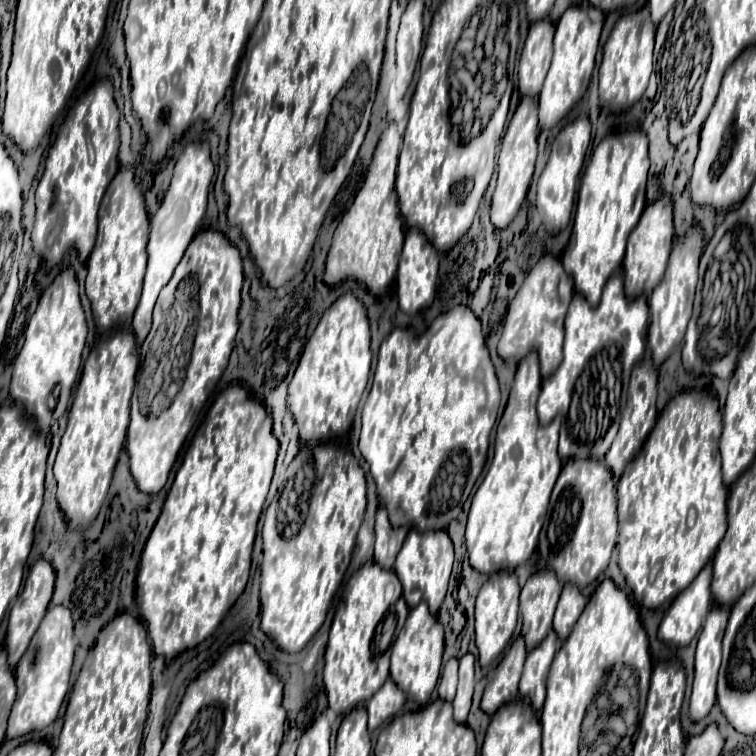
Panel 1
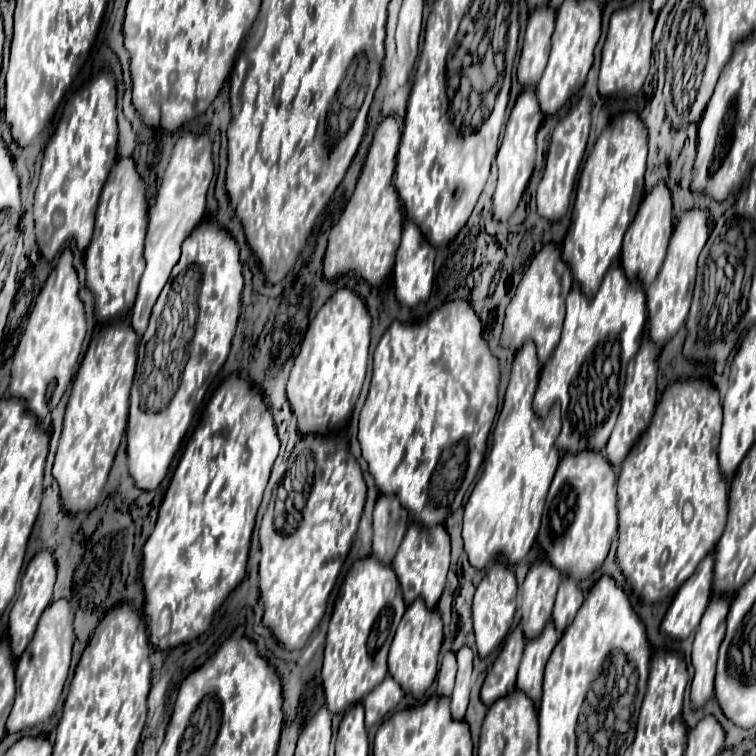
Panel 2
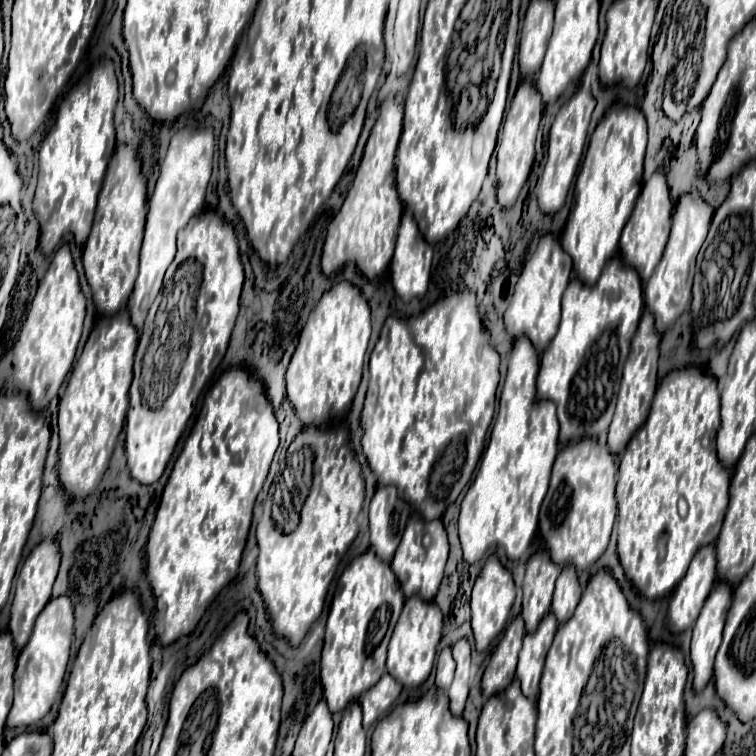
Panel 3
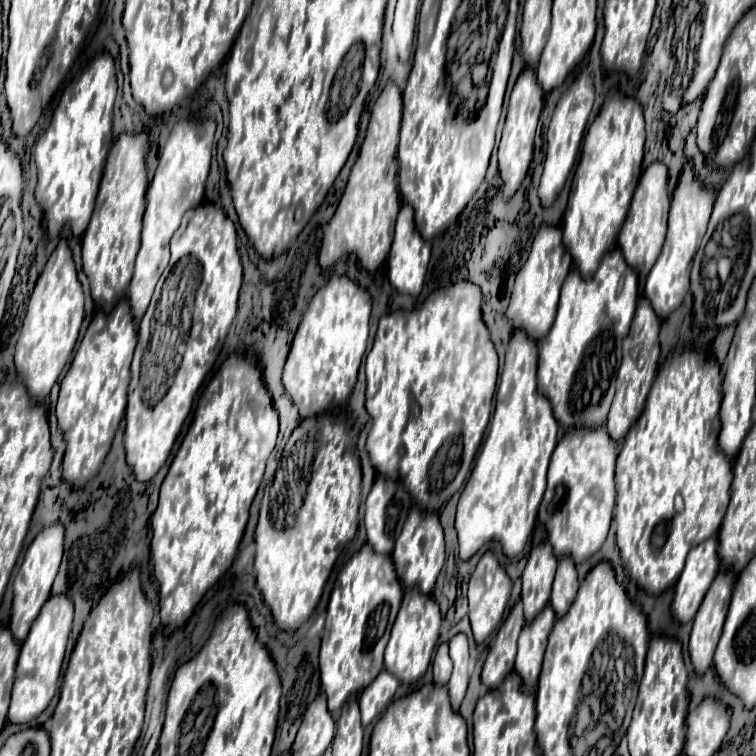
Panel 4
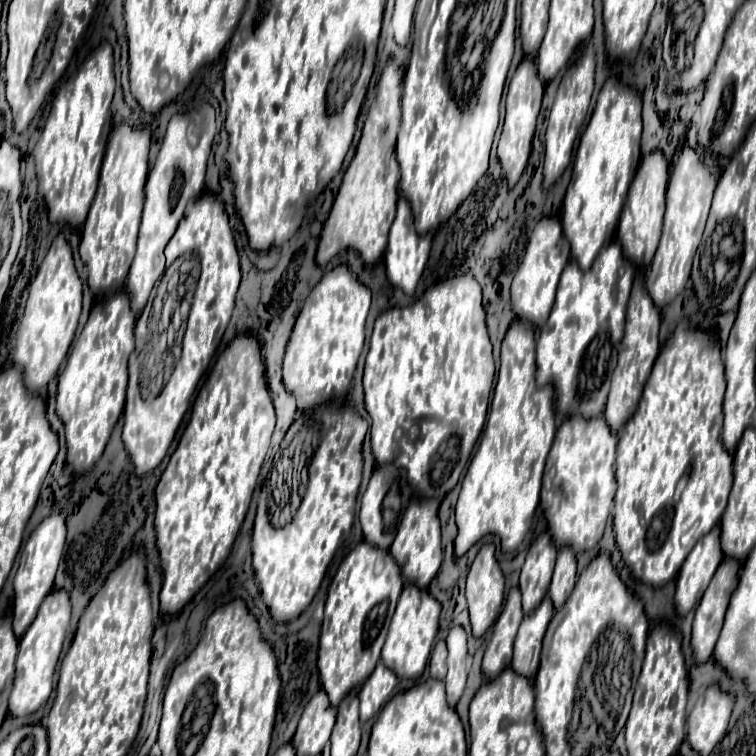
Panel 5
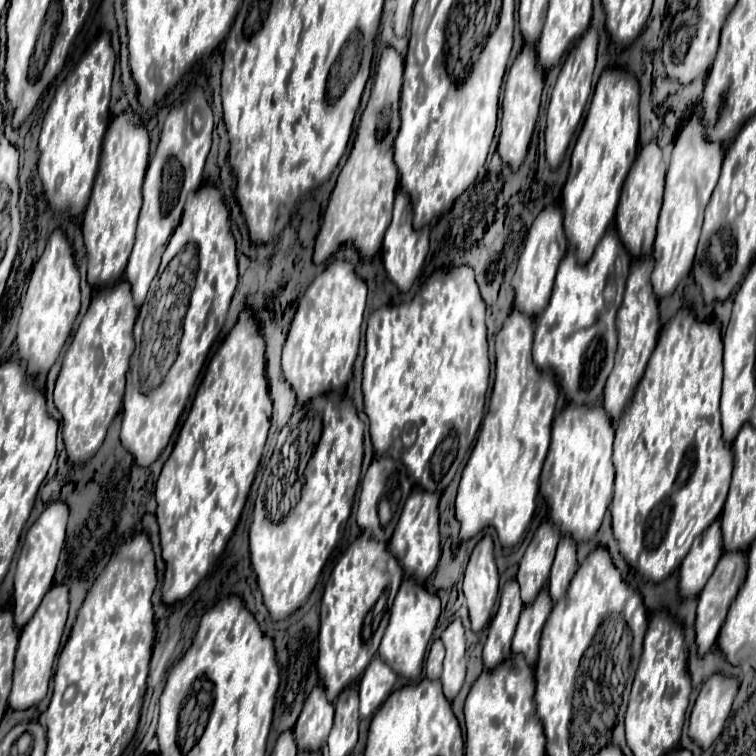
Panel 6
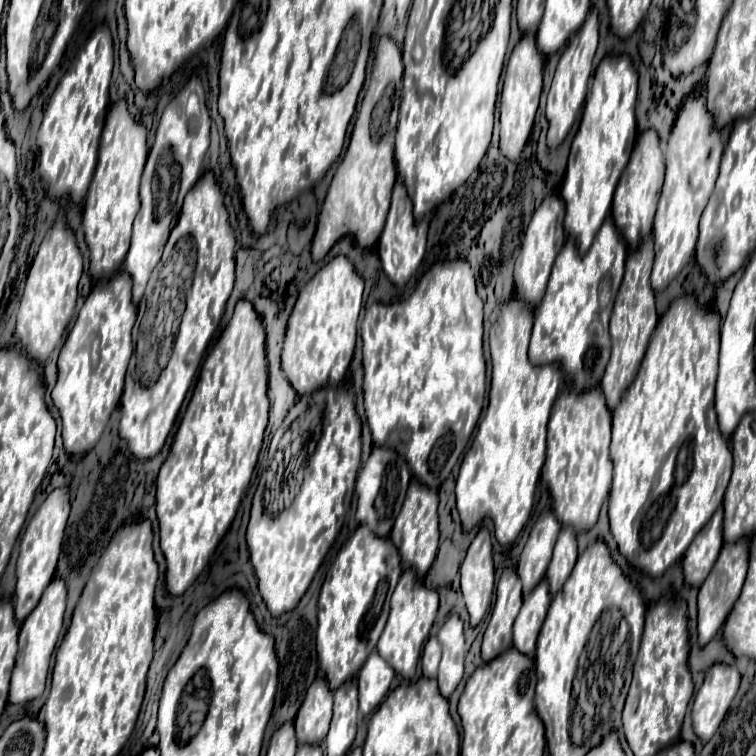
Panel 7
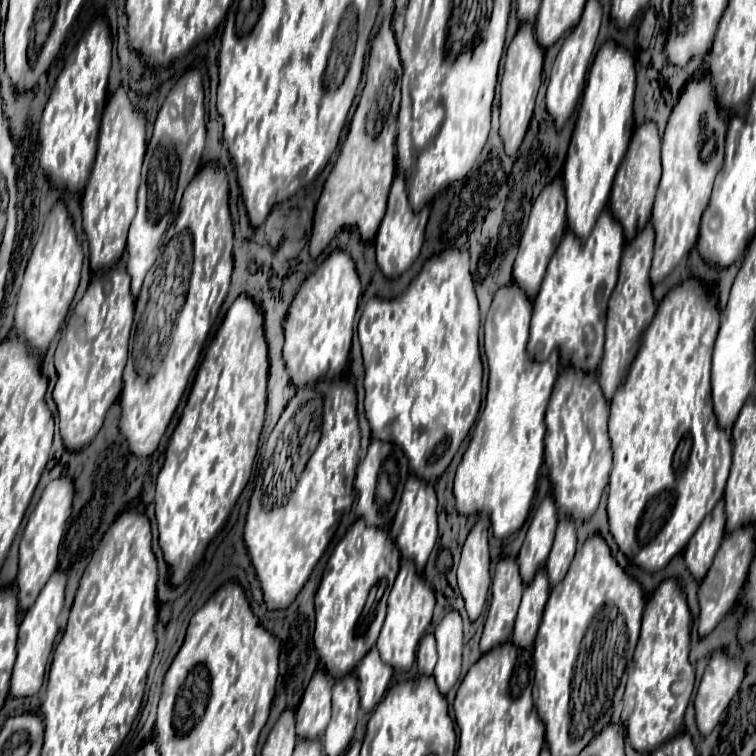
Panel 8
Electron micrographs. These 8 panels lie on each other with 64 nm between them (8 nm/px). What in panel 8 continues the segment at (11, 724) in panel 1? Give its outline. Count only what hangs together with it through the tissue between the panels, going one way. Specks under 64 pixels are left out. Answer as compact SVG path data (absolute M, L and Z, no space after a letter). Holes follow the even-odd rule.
M56 570L54 576L46 582L46 588L38 594L38 600L28 608L20 622L20 634L18 634L18 656L14 664L10 679L10 694L12 696L32 696L40 690L46 662L52 652L56 634L58 634L58 614L64 604L64 586L66 586L66 574L62 570Z

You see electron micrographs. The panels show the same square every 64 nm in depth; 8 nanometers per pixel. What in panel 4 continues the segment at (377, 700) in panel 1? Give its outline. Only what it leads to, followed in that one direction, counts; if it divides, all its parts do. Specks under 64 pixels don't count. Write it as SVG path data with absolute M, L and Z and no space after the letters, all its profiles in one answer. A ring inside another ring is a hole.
M382 670L372 684L368 684L360 694L360 714L362 714L362 726L368 726L378 714L386 710L390 704L396 688L400 686L398 678L390 672Z

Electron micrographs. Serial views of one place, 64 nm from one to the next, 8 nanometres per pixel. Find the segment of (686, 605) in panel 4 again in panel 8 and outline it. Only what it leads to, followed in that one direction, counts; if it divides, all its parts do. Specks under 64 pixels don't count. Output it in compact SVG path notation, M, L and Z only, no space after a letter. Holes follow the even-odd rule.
M720 500L714 506L714 510L704 518L704 522L698 526L698 530L694 532L684 550L686 566L696 580L702 580L706 576L714 560L714 554L720 548L724 532L726 532L726 514L724 504Z

